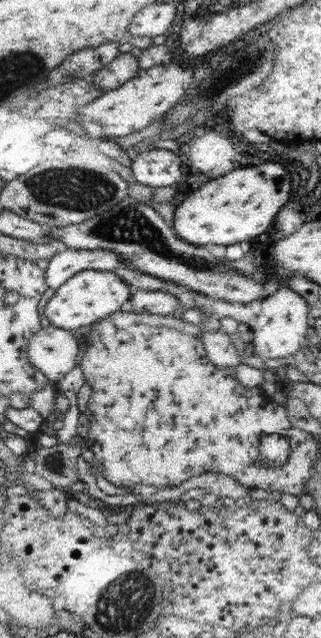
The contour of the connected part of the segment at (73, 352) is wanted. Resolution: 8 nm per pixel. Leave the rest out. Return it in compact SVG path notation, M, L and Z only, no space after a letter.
M44 322L30 339L30 364L52 382L64 379L64 374L80 359L78 341L72 335L76 333Z

